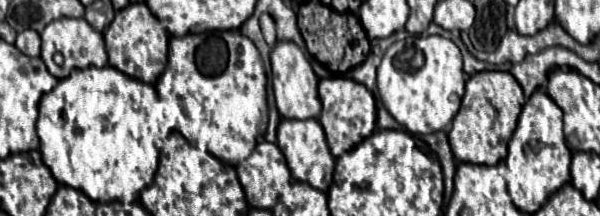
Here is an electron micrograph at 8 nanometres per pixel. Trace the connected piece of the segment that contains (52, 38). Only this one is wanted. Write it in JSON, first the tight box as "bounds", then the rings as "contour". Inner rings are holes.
{"bounds":[40,17,108,79],"contour":[[[62,17],[56,19],[52,23],[46,25],[46,29],[40,33],[42,37],[42,61],[46,63],[48,71],[56,77],[56,79],[64,79],[66,75],[70,75],[72,69],[86,69],[90,65],[96,67],[104,67],[108,63],[108,55],[104,49],[104,39],[102,33],[94,31],[94,27],[90,27],[90,23],[86,23],[86,19],[70,19],[70,17]],[[60,51],[64,55],[64,65],[58,67],[54,63],[54,53]]]}

